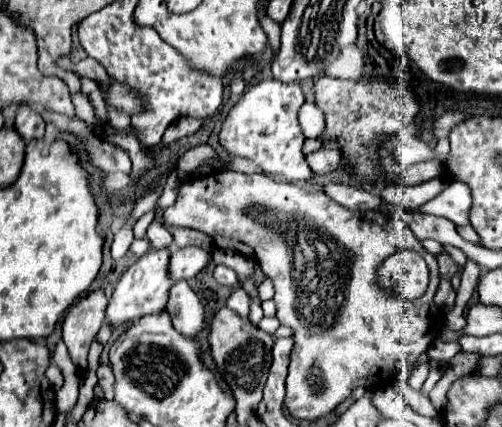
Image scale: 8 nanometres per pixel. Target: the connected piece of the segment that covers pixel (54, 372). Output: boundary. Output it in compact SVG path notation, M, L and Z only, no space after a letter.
M54 362L50 364L45 375L49 379L52 385L51 387L53 388L54 391L59 390L63 386L64 383L63 374L60 368Z

